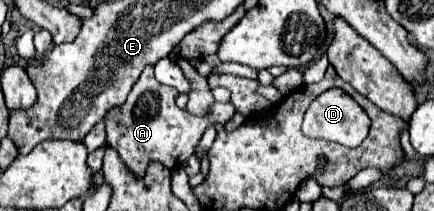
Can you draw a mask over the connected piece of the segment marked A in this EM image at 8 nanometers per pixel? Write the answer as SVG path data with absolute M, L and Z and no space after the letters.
M147 66L139 80L133 84L127 102L111 110L107 118L107 146L117 150L123 164L135 178L145 178L149 162L161 162L167 168L179 168L193 154L201 134L209 126L225 124L235 108L231 104L213 102L211 110L203 116L193 116L175 104L177 90L173 86L159 84L153 76L153 66Z

